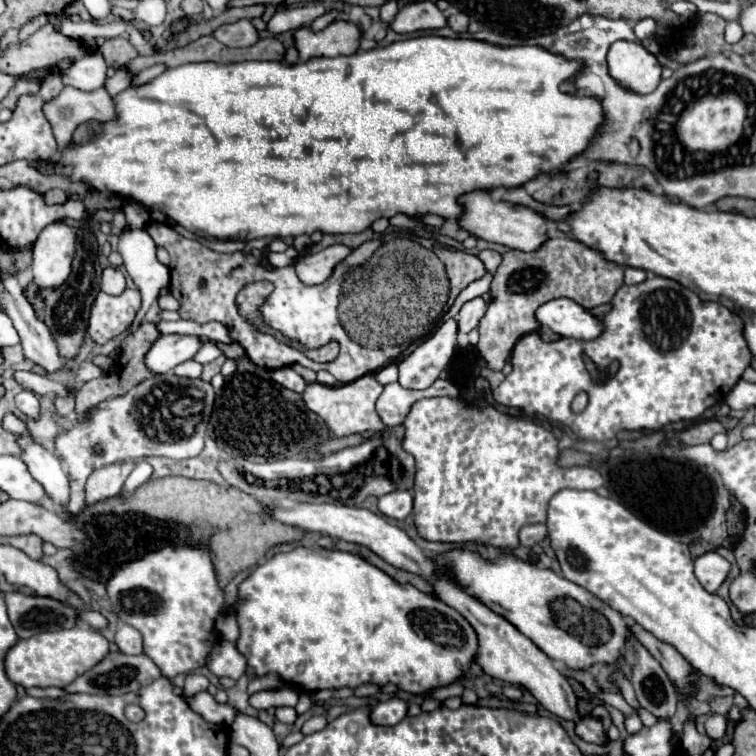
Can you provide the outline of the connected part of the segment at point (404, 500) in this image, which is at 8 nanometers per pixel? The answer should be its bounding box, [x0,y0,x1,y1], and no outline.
[378,491,412,519]

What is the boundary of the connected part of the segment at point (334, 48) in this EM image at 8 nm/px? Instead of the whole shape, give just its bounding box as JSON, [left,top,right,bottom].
[294,21,360,61]

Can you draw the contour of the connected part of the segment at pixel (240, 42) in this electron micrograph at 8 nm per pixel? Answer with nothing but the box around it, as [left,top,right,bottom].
[214,19,258,47]

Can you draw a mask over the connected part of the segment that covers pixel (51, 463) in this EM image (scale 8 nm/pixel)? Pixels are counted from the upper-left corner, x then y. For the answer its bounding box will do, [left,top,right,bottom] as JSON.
[2,413,70,505]

